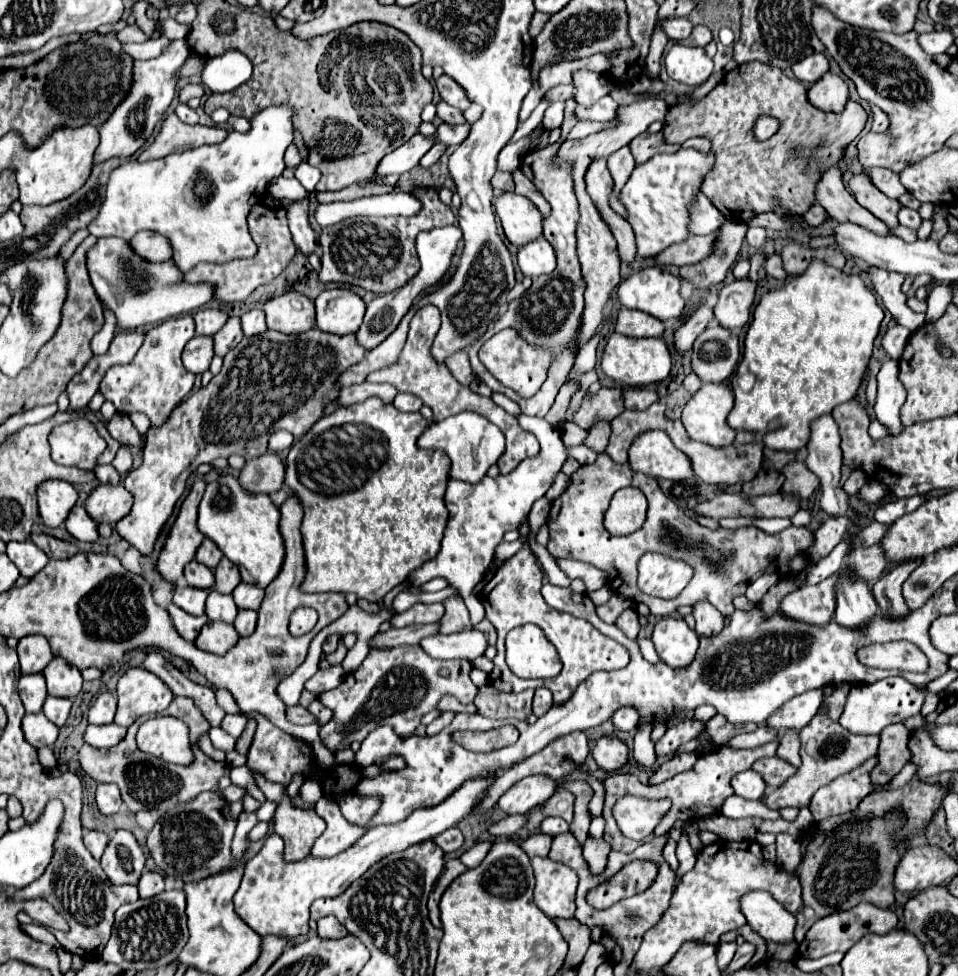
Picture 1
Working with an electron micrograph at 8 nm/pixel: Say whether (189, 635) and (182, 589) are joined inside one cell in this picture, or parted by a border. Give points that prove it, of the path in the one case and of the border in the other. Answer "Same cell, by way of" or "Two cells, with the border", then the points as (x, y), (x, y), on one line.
Two cells, with the border (173, 603), (179, 606), (179, 608), (182, 608), (185, 612), (188, 612), (191, 616), (205, 615)

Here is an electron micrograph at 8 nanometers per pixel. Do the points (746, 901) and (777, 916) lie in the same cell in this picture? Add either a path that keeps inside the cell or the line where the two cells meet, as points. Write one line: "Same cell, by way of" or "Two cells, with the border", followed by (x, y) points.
Same cell, by way of (773, 913)

